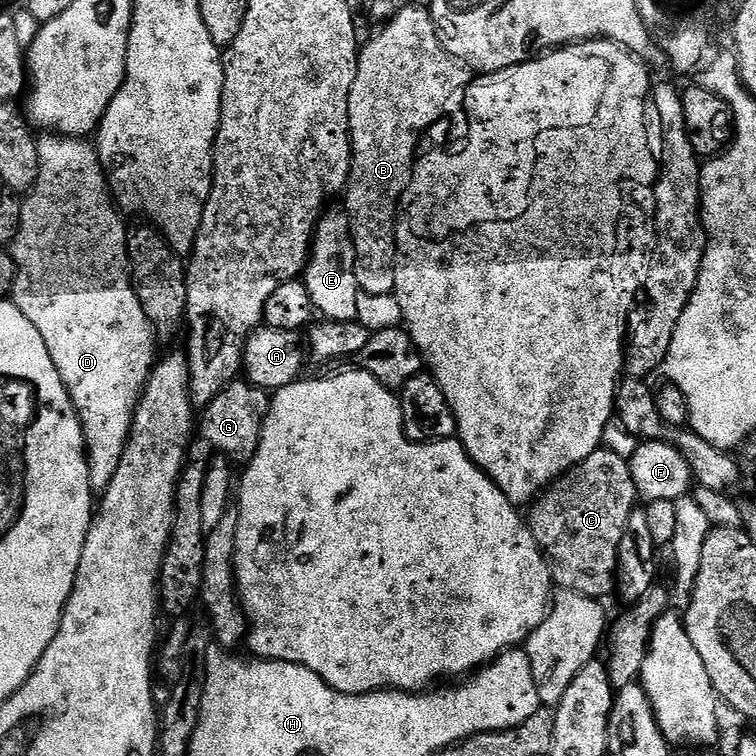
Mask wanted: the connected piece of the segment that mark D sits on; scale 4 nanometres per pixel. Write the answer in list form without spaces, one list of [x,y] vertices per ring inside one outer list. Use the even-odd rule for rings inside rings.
[[[44,134],[38,140],[38,182],[22,200],[22,222],[15,240],[10,245],[12,260],[16,264],[16,285],[12,288],[11,301],[30,318],[31,324],[42,334],[42,342],[46,342],[46,350],[50,350],[50,359],[54,361],[54,370],[58,370],[58,378],[66,386],[72,399],[74,410],[80,419],[84,435],[84,451],[88,453],[88,469],[93,489],[102,490],[110,486],[110,478],[114,478],[114,470],[124,457],[124,444],[128,440],[128,431],[132,429],[132,415],[136,413],[136,404],[148,384],[148,376],[158,359],[156,343],[158,337],[152,327],[150,318],[146,318],[146,310],[142,310],[142,302],[138,302],[138,294],[134,294],[132,275],[128,273],[128,228],[124,224],[125,217],[112,198],[112,189],[108,187],[108,174],[100,164],[100,156],[95,147],[87,139],[59,134]]]

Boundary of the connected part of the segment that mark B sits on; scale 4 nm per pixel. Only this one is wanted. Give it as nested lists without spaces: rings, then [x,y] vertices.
[[[409,6],[393,20],[381,23],[358,52],[356,77],[348,99],[348,131],[352,133],[352,169],[348,186],[342,193],[342,207],[348,213],[356,255],[357,284],[366,294],[393,294],[394,266],[392,264],[392,204],[409,178],[414,134],[424,132],[438,117],[454,90],[469,83],[470,72],[460,60],[455,60],[442,46],[432,13],[427,8]]]

